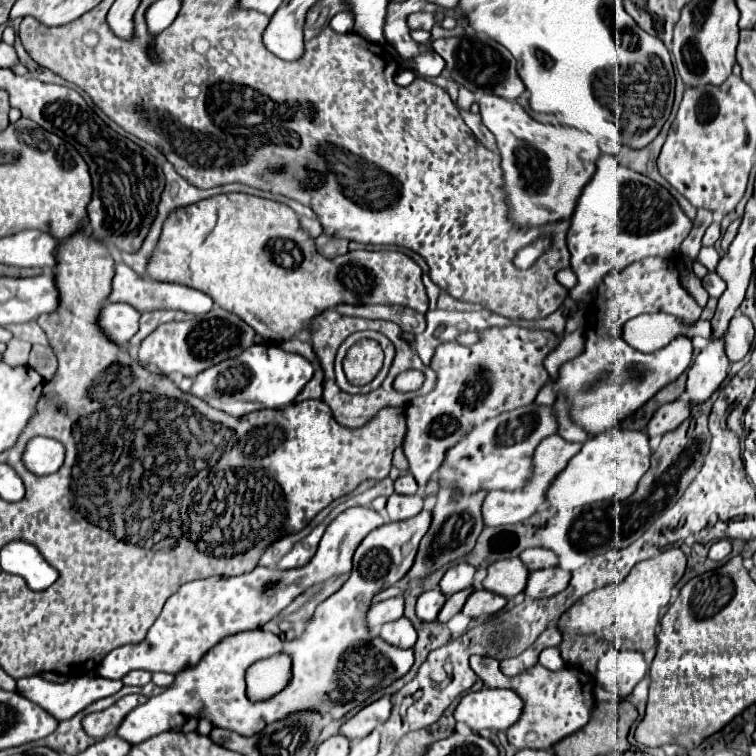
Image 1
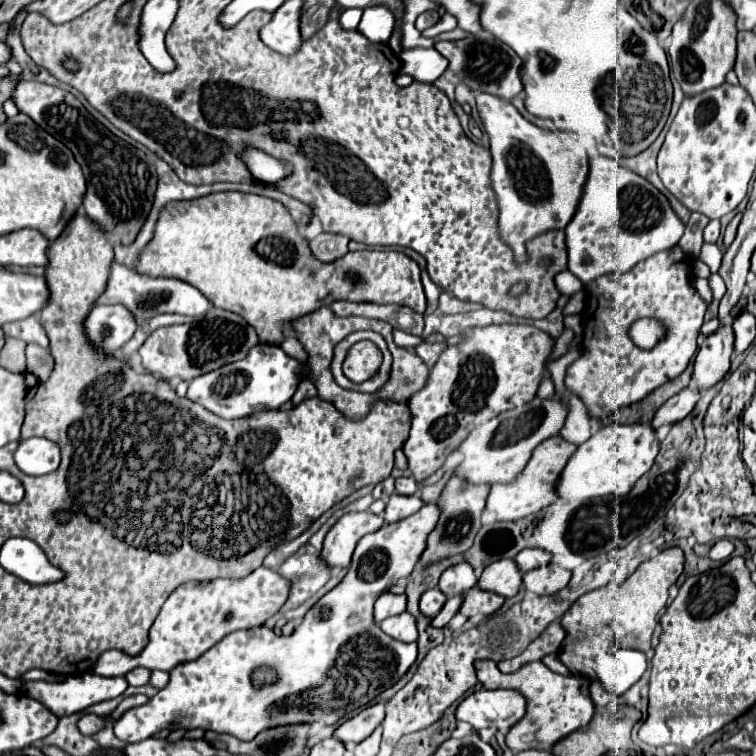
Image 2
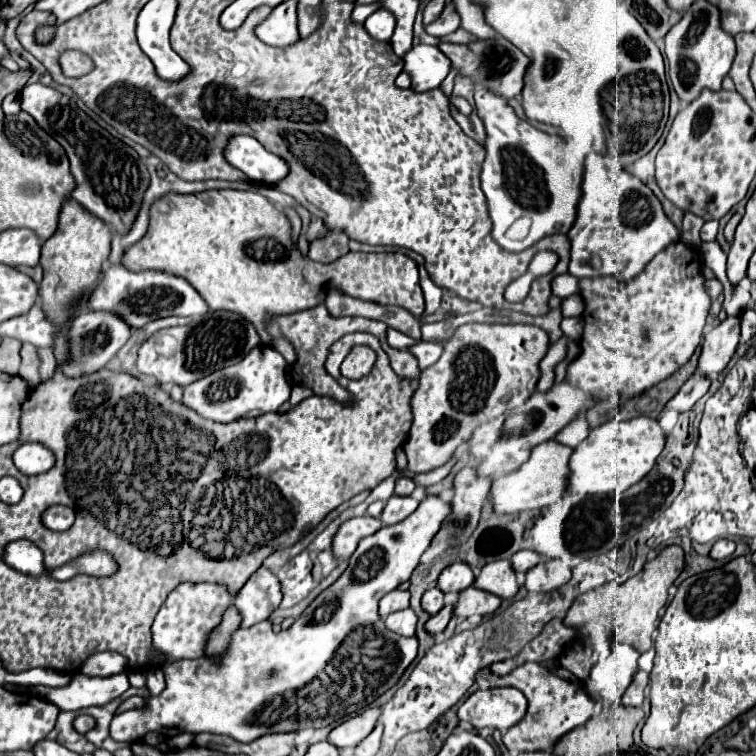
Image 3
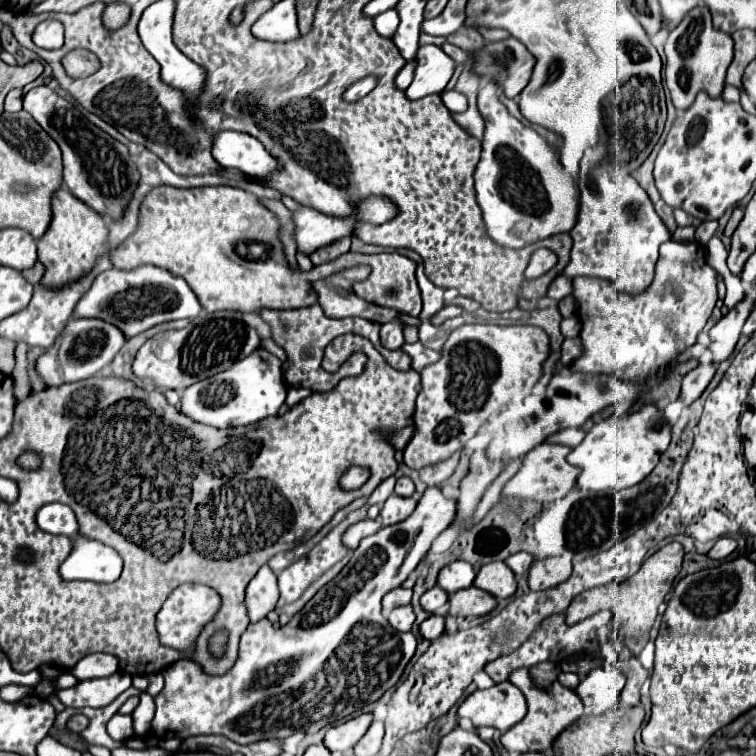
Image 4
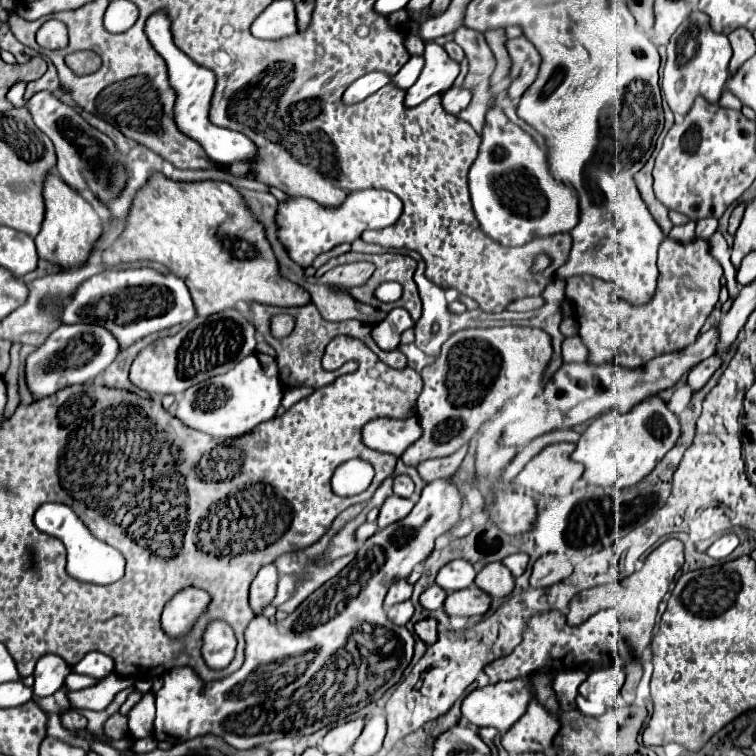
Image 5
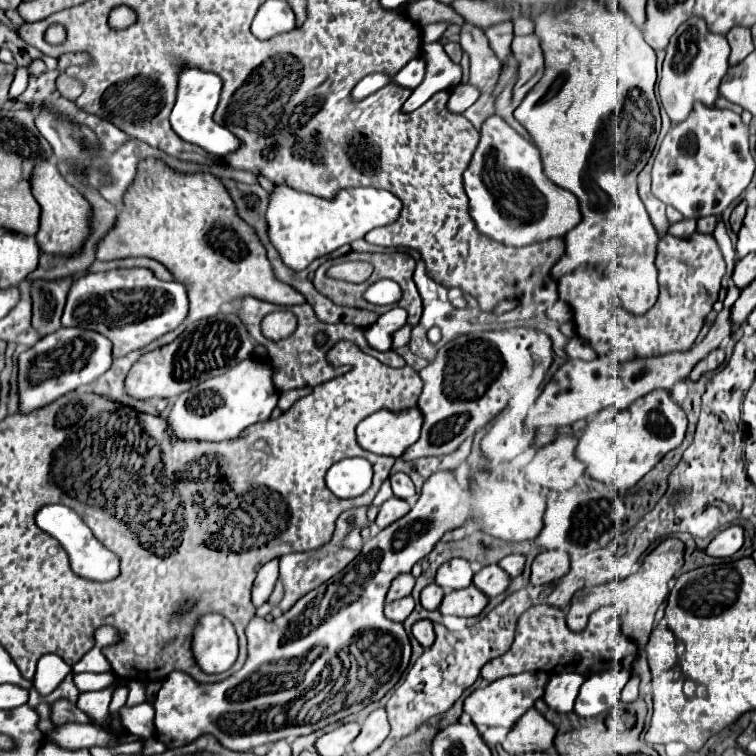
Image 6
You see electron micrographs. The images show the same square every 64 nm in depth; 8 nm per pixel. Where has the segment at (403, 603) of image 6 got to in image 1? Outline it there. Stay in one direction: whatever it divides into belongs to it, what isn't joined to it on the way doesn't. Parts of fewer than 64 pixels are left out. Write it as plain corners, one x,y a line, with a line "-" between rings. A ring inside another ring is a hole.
404,616
400,620
384,624
382,630
380,630
380,636
386,642
390,642
394,646
400,646
400,648
412,648
416,644
416,638
418,638
412,622

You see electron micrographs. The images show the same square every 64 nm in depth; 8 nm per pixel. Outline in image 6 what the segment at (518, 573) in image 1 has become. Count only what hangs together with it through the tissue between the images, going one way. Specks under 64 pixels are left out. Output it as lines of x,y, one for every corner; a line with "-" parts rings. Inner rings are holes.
492,564
492,566
484,566
478,574
474,574
472,582
486,596
498,596
508,588
510,578
506,576
506,572
498,568
498,564

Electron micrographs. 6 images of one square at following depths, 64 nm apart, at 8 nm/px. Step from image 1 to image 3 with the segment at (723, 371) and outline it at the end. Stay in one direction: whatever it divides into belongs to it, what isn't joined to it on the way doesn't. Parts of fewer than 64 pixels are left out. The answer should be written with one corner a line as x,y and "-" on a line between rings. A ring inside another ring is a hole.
740,314
728,316
704,334
704,346
698,370
714,378
726,368
740,340

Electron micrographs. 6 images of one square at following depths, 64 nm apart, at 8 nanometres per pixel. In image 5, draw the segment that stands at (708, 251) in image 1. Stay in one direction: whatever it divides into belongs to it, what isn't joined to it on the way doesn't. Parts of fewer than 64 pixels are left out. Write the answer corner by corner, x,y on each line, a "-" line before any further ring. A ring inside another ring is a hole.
714,232
710,238
710,246
712,246
712,254
714,258
724,266
726,262
730,262
730,246
726,242
726,238
720,232

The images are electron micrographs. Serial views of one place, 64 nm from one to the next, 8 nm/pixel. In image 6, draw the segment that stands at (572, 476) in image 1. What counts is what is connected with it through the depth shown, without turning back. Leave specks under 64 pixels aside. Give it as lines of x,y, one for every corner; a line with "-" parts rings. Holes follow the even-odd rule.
670,390
650,392
624,410
604,408
586,426
576,456
586,464
586,474
598,482
614,484
616,490
630,490
644,474
648,474
666,452
678,448
688,426
686,412
670,396

